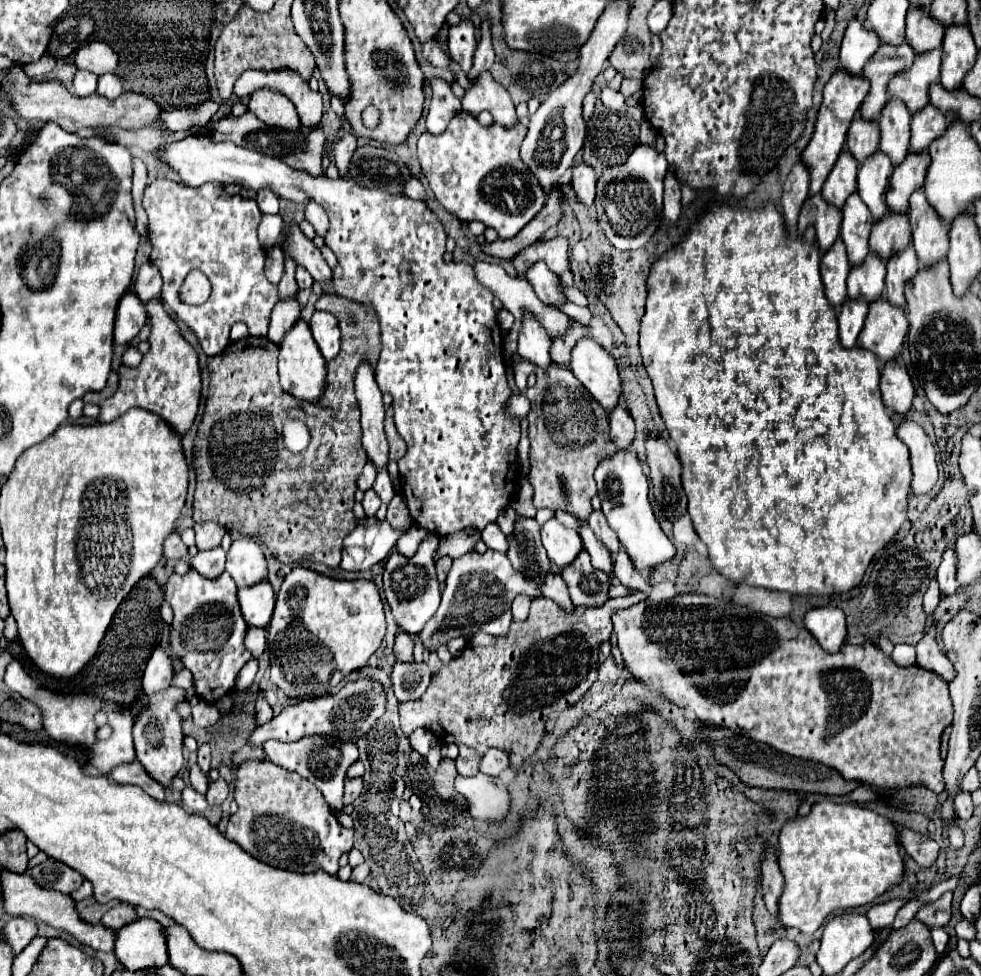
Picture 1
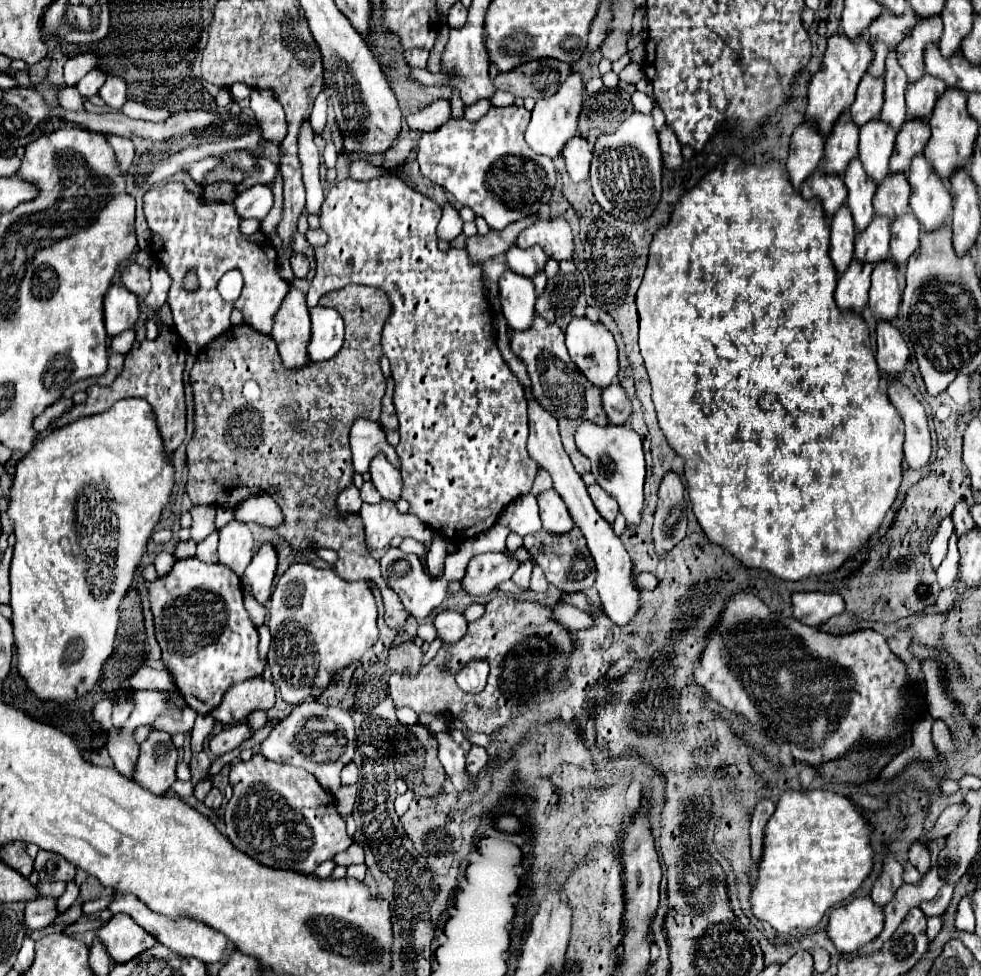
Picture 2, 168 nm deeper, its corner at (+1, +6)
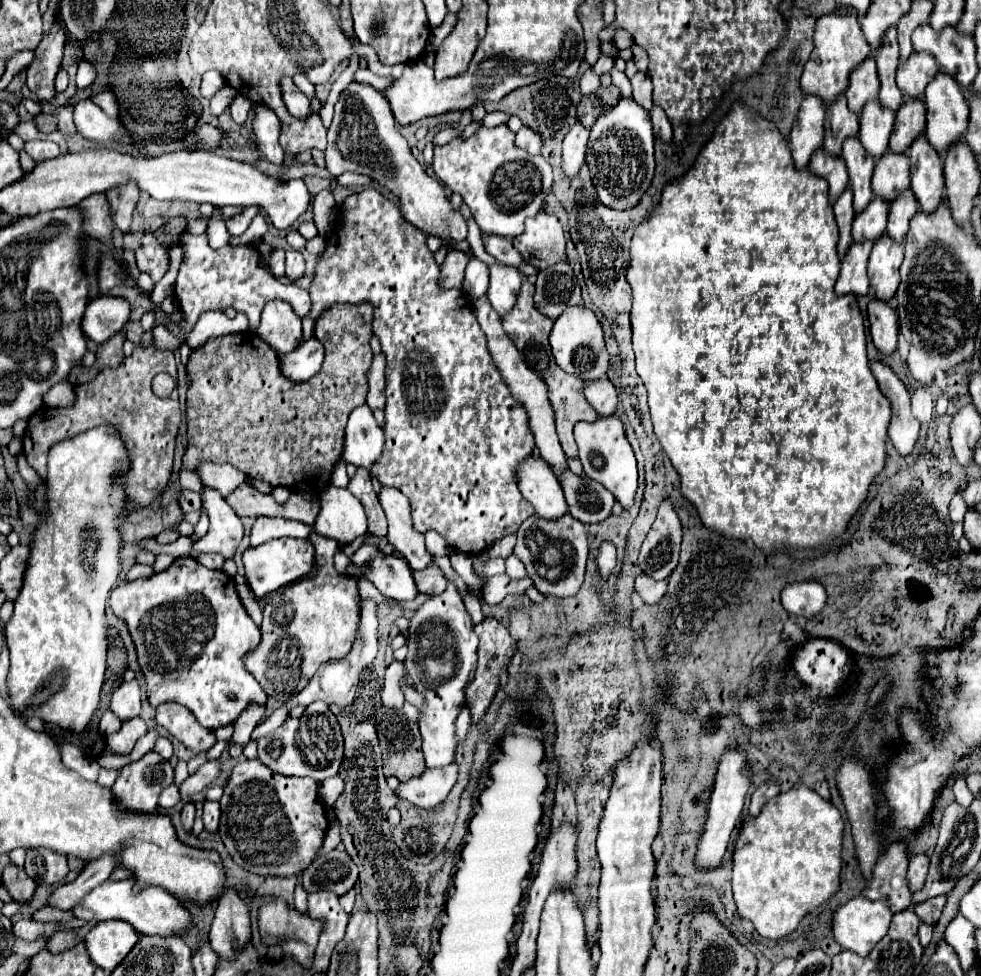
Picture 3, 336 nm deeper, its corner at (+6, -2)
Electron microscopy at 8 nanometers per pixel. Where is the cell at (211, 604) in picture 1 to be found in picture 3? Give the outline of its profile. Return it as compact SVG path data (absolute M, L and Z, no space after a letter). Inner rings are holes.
M178 557L166 571L118 585L110 595L112 611L122 619L136 645L138 665L146 679L146 695L156 709L160 703L180 703L192 711L198 723L210 731L230 725L248 705L266 705L266 693L244 669L242 657L260 643L260 627L250 619L240 603L234 579L222 571L202 567L194 557ZM228 695L240 695L230 699Z

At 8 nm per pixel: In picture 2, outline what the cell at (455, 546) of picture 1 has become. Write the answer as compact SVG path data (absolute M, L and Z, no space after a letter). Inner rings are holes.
M407 537L399 547L404 553L415 554L420 558L425 558L428 553L427 548L419 541Z

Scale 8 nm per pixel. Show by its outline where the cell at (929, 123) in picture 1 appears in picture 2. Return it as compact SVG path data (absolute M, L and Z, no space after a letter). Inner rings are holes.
M923 75L921 81L907 87L907 113L909 119L929 121L933 109L941 95L945 93L945 83L941 79L933 79L931 75Z

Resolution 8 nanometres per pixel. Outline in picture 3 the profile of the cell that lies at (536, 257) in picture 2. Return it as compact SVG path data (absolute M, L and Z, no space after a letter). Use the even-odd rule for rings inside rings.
M482 233L482 241L484 241L484 249L486 249L498 263L502 263L502 265L518 267L518 265L524 261L522 255L514 249L514 245L510 243L508 237Z

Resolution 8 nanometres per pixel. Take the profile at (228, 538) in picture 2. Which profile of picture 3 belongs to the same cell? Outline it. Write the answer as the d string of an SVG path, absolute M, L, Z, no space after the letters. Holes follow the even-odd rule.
M202 485L202 507L208 513L210 529L202 539L192 545L190 555L198 557L204 553L220 553L226 559L234 557L234 551L244 537L240 517L224 501L224 497L208 485Z

